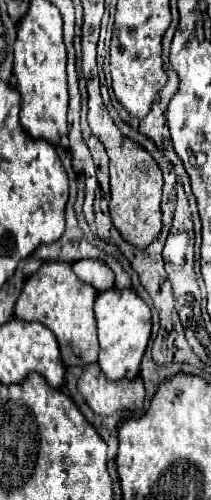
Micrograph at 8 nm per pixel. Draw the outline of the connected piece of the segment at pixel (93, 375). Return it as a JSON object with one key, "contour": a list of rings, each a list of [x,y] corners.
{"contour":[[[98,363],[84,367],[78,379],[78,391],[98,415],[112,415],[118,409],[136,411],[144,405],[144,385],[140,377],[110,381]]]}

